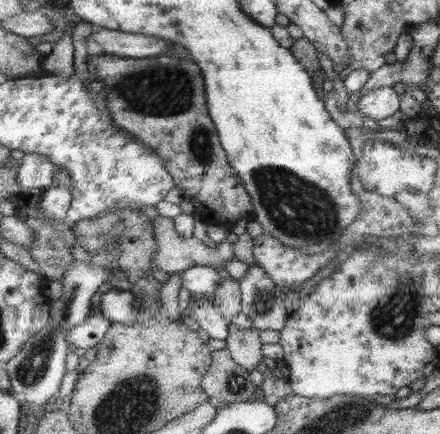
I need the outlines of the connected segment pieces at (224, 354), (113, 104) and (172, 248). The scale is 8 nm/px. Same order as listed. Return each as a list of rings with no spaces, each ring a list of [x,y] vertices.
[[[226,347],[213,351],[212,358],[212,366],[203,378],[203,389],[211,398],[234,403],[247,401],[252,394],[258,394],[250,371],[240,366]]]
[[[102,54],[89,56],[89,68],[100,73],[106,84],[109,105],[117,124],[131,132],[140,142],[158,153],[174,176],[175,189],[182,193],[206,224],[234,226],[239,219],[254,213],[250,192],[244,187],[238,172],[231,167],[222,147],[218,128],[207,105],[207,87],[200,67],[186,58],[156,56],[156,58],[128,58]]]
[[[160,215],[152,220],[154,240],[156,240],[156,246],[158,246],[156,256],[153,258],[156,270],[164,270],[164,272],[171,274],[173,272],[182,273],[196,266],[207,266],[224,273],[227,260],[235,257],[234,250],[232,250],[233,244],[230,242],[222,242],[216,245],[215,248],[210,248],[210,246],[204,245],[202,241],[196,238],[181,238],[175,230],[174,221],[170,218]]]

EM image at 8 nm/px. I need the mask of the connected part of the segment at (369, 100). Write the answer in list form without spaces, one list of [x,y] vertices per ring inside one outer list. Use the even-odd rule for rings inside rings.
[[[390,86],[370,89],[359,98],[357,112],[378,122],[378,120],[384,120],[400,110],[400,99],[396,91]]]

